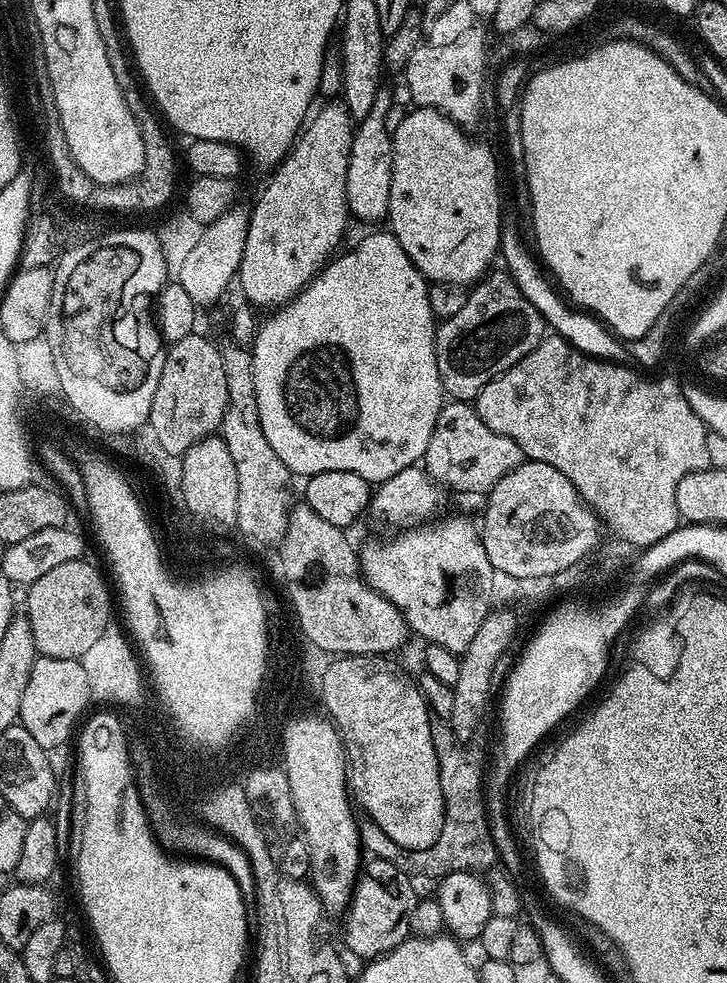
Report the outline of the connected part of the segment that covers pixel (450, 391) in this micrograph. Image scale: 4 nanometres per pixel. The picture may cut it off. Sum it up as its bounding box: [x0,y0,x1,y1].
[436,270,546,402]

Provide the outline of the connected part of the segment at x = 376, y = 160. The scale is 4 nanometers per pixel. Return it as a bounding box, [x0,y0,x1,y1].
[346,108,392,226]

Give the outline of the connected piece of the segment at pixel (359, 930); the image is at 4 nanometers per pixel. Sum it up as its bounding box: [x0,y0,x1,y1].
[342,858,418,962]

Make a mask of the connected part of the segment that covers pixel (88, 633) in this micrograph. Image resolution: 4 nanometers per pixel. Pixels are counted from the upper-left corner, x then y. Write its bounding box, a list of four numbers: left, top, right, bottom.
[26,558,112,660]

